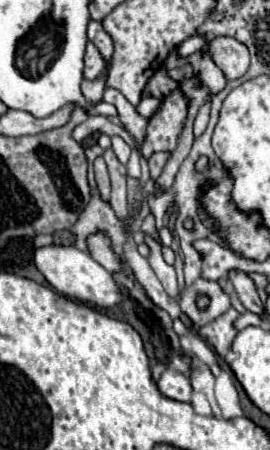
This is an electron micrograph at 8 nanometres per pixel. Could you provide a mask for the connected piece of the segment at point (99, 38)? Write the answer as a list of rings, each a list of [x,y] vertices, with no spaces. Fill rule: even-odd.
[[[91,20],[91,22],[89,22],[87,36],[89,36],[89,40],[99,48],[99,52],[103,54],[103,58],[109,62],[109,58],[111,58],[111,54],[113,54],[113,42],[111,42],[111,36],[103,30],[101,22]]]

